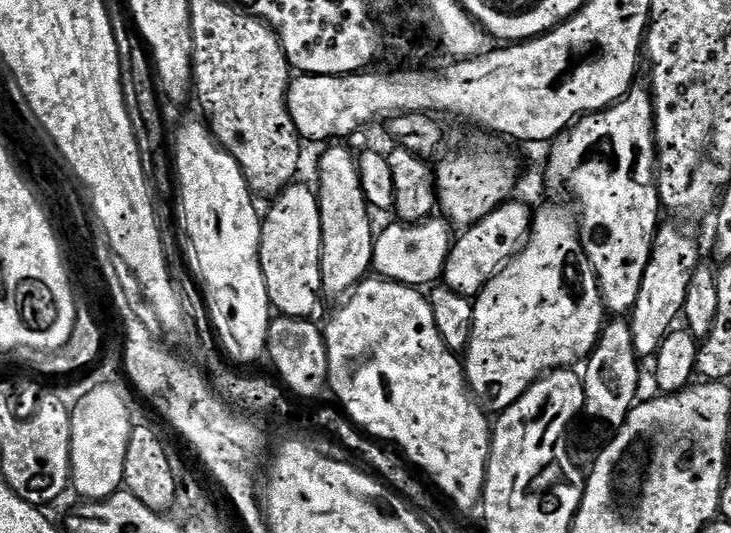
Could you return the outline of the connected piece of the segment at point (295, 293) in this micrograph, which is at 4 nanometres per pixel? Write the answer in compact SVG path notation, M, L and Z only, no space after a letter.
M293 182L271 201L272 209L265 211L260 225L260 265L262 278L266 278L268 303L281 316L302 318L315 317L316 307L322 301L322 218L317 193L301 182Z

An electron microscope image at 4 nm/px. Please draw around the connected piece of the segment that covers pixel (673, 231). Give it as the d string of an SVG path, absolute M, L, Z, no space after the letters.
M668 222L661 223L656 230L652 243L650 262L646 266L646 274L642 278L642 290L636 299L630 313L630 323L634 334L634 350L641 358L655 357L656 351L662 346L669 332L673 331L672 324L681 319L684 303L686 302L687 287L690 286L692 272L695 271L701 259L696 244L680 228Z

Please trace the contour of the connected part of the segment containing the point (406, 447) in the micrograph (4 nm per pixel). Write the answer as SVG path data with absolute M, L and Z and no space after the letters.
M365 278L361 280L351 295L343 301L343 304L344 308L338 309L329 318L328 325L325 323L322 328L324 341L326 342L326 350L328 351L328 387L331 395L334 394L340 399L341 406L345 408L341 409L343 409L348 419L357 428L363 430L367 435L381 442L387 442L389 445L399 449L431 481L435 491L453 509L461 508L462 511L468 512L475 504L477 507L481 503L484 495L484 479L486 478L488 455L490 454L490 446L492 445L493 425L490 423L489 413L476 403L469 389L468 381L464 375L464 365L461 357L448 349L446 342L442 342L442 334L438 334L438 326L434 326L434 310L430 310L427 295L420 288L411 288L410 286L399 284L393 280Z

